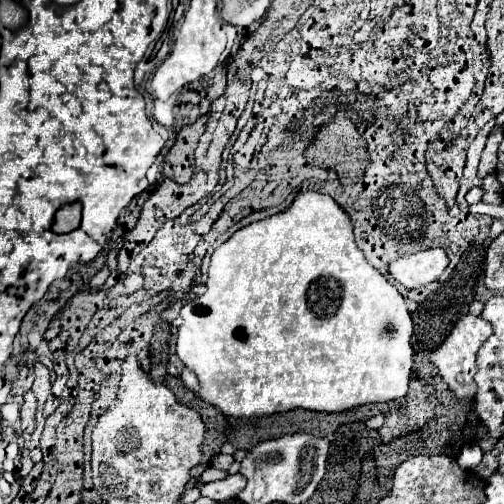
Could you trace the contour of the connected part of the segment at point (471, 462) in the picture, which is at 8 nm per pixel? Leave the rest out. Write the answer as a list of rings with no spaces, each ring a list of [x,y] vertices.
[[[471,443],[471,445],[467,445],[467,447],[461,449],[461,453],[459,453],[459,457],[457,457],[457,463],[459,463],[461,469],[473,471],[473,469],[481,463],[481,457],[483,457],[481,447],[479,447],[477,443]]]

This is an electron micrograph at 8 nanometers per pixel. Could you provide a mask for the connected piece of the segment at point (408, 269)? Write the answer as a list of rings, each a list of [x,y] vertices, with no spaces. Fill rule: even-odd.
[[[441,247],[425,249],[415,255],[407,255],[401,259],[395,259],[389,263],[389,273],[399,281],[405,289],[417,289],[421,285],[427,285],[445,271],[449,265],[449,259]]]

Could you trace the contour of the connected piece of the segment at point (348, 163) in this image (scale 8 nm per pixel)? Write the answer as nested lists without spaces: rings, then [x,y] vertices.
[[[339,115],[339,119],[331,119],[327,125],[323,125],[317,133],[317,137],[311,141],[311,145],[305,151],[305,159],[309,165],[317,165],[323,169],[335,169],[339,175],[339,181],[343,185],[357,183],[363,179],[365,167],[369,165],[369,153],[367,153],[367,143],[353,125],[351,119],[345,119]]]

